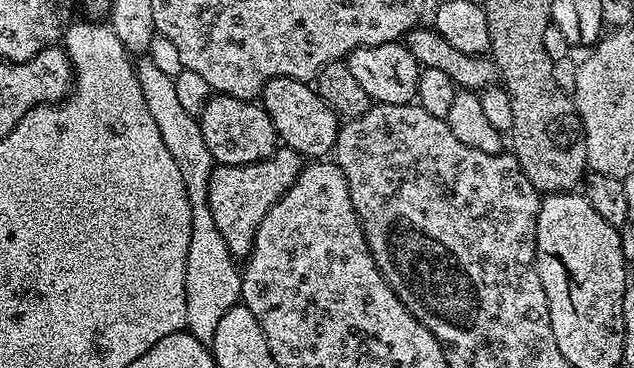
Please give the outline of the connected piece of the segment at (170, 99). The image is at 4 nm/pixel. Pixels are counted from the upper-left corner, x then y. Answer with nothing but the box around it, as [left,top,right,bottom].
[136,58,241,345]

